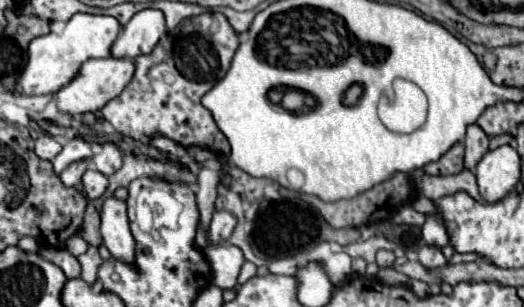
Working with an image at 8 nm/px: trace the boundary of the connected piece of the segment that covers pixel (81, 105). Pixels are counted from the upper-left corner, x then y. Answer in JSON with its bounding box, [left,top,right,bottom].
[57,57,135,115]

